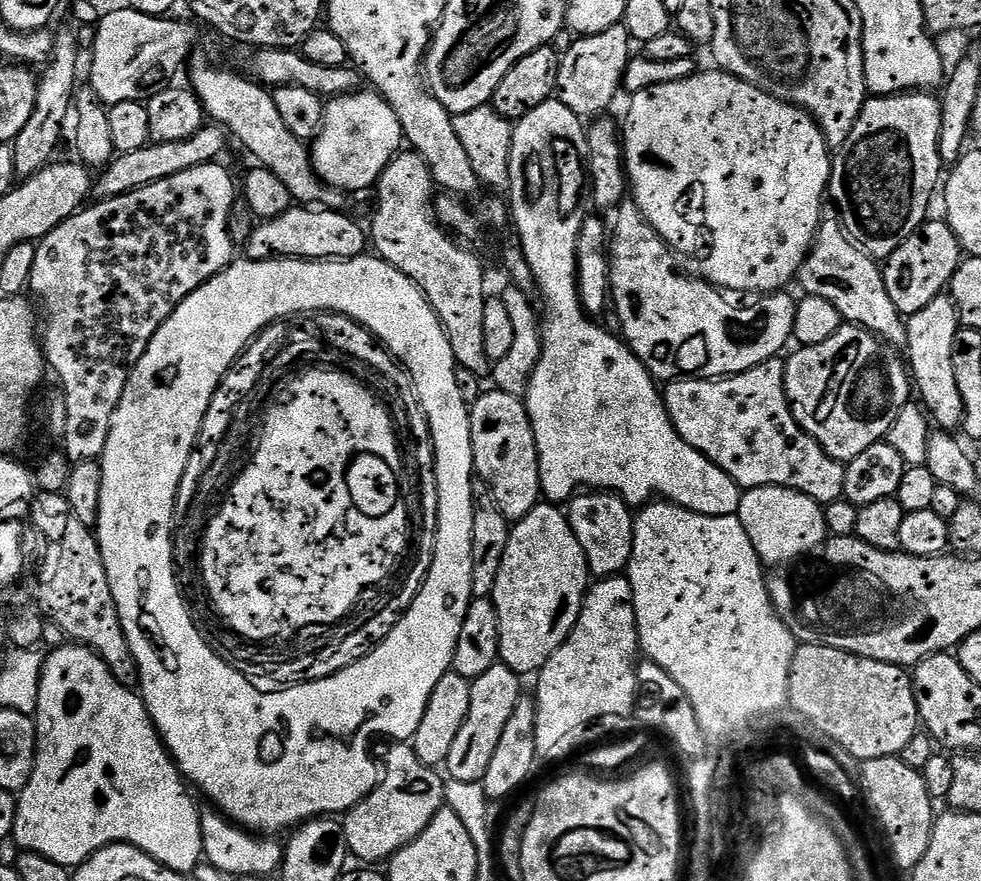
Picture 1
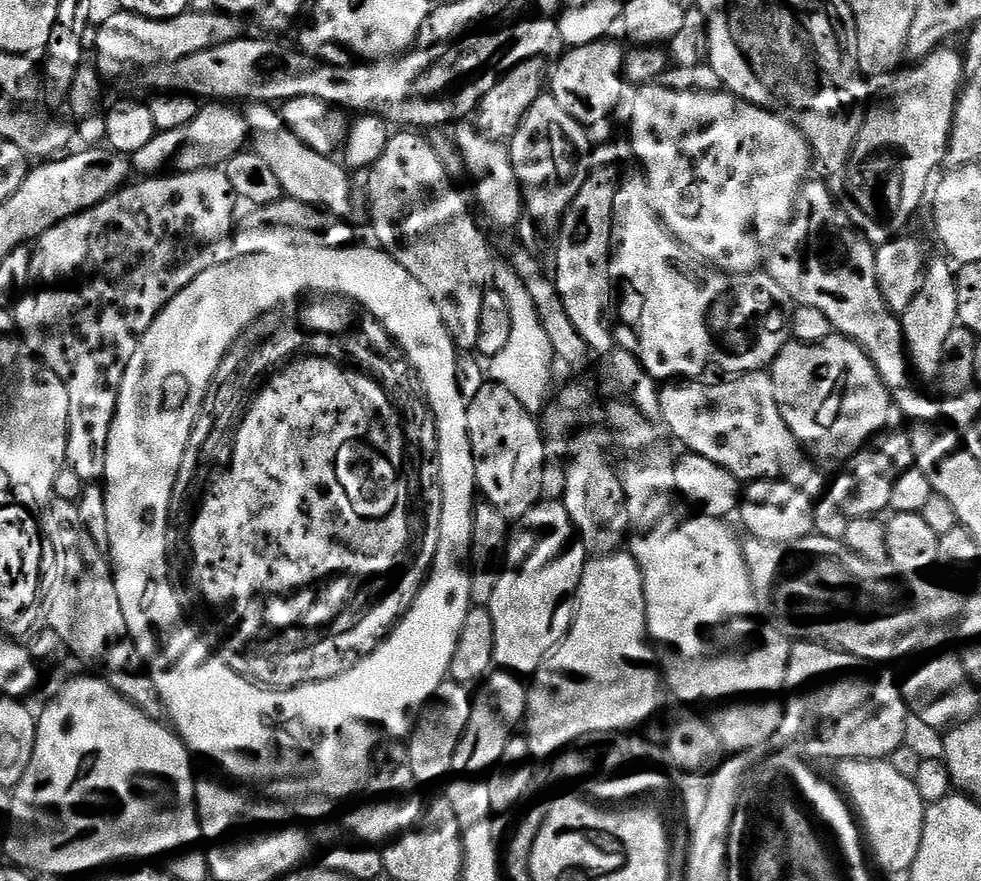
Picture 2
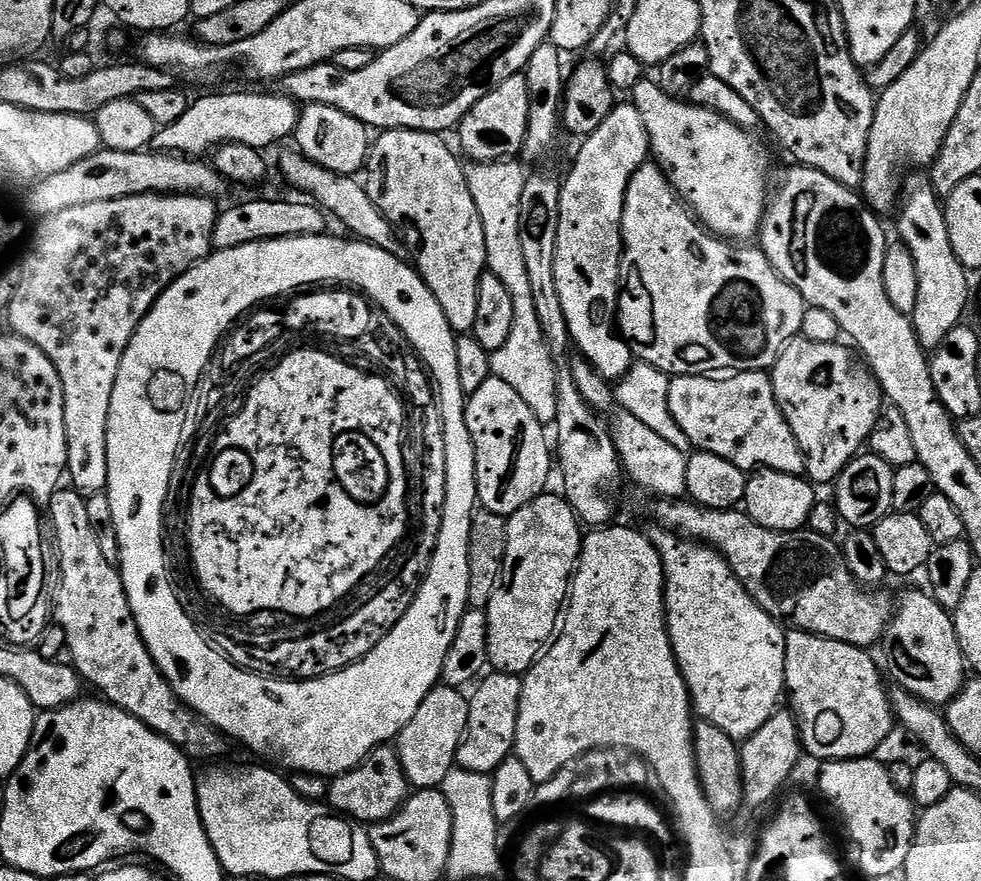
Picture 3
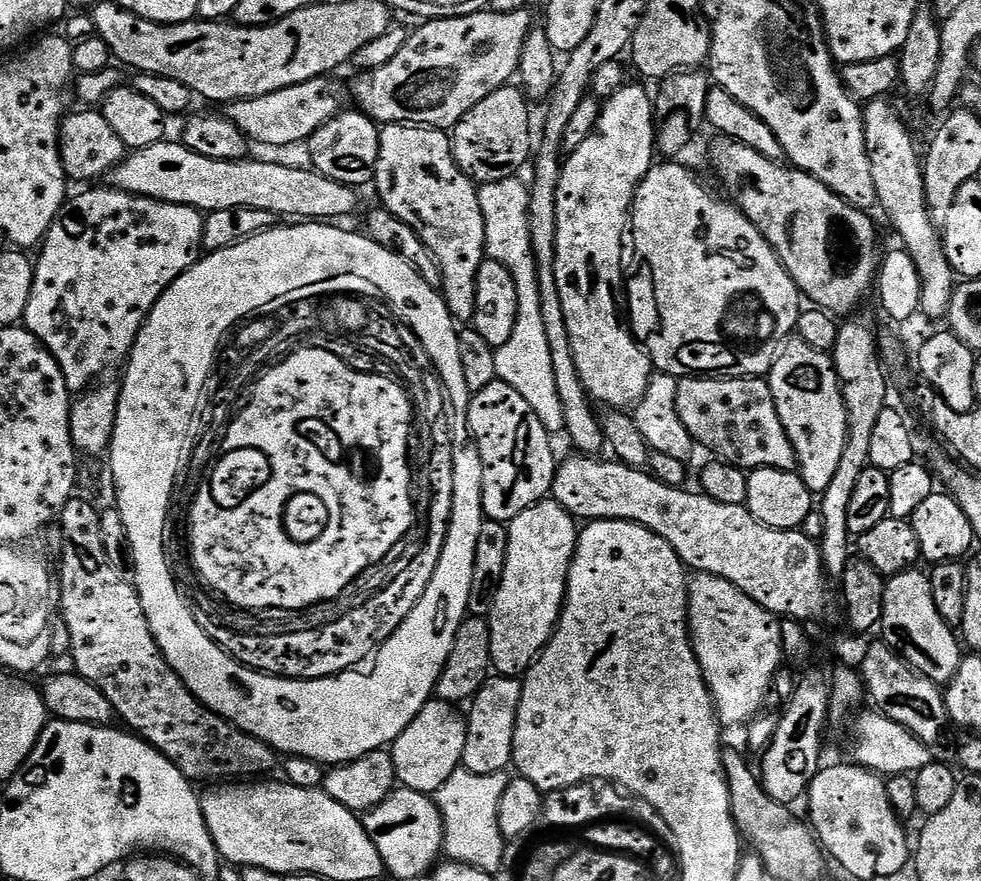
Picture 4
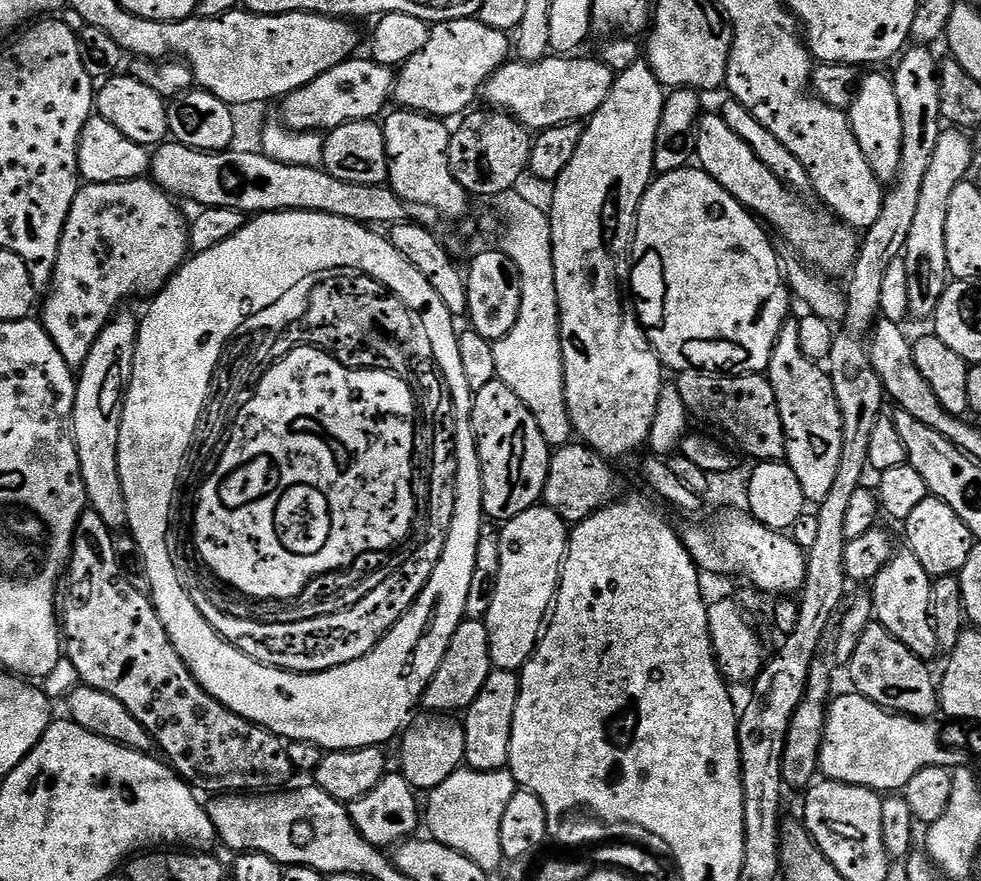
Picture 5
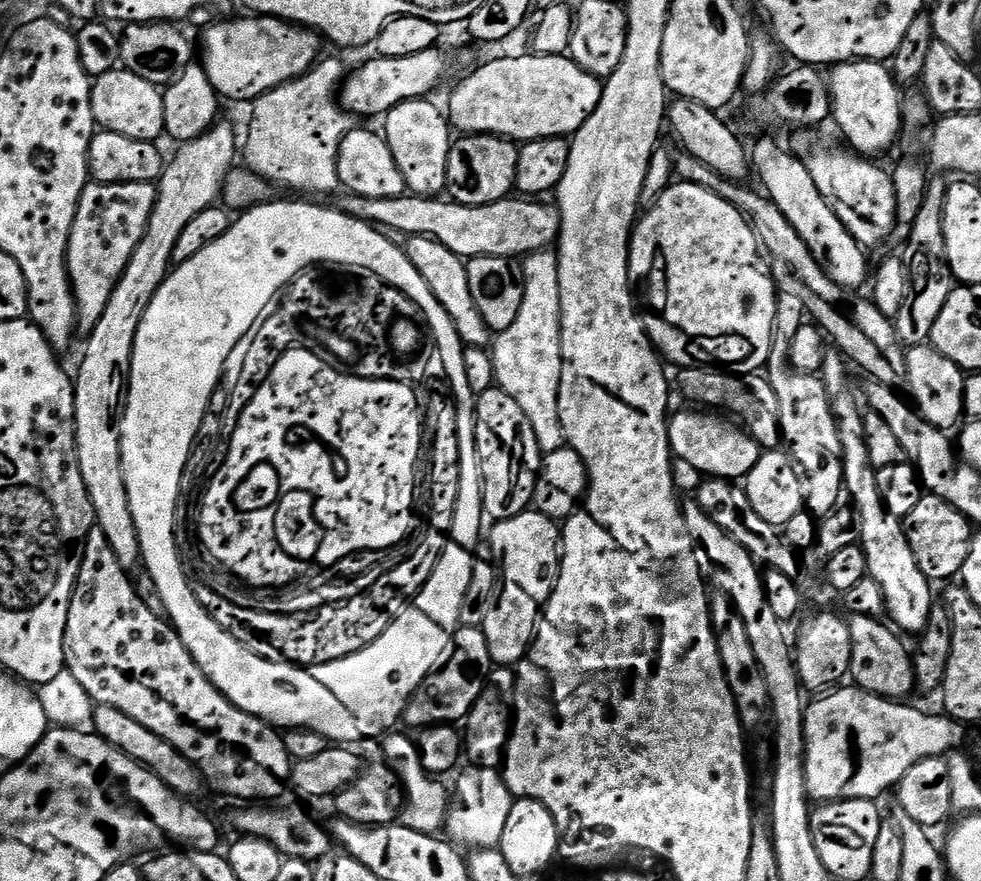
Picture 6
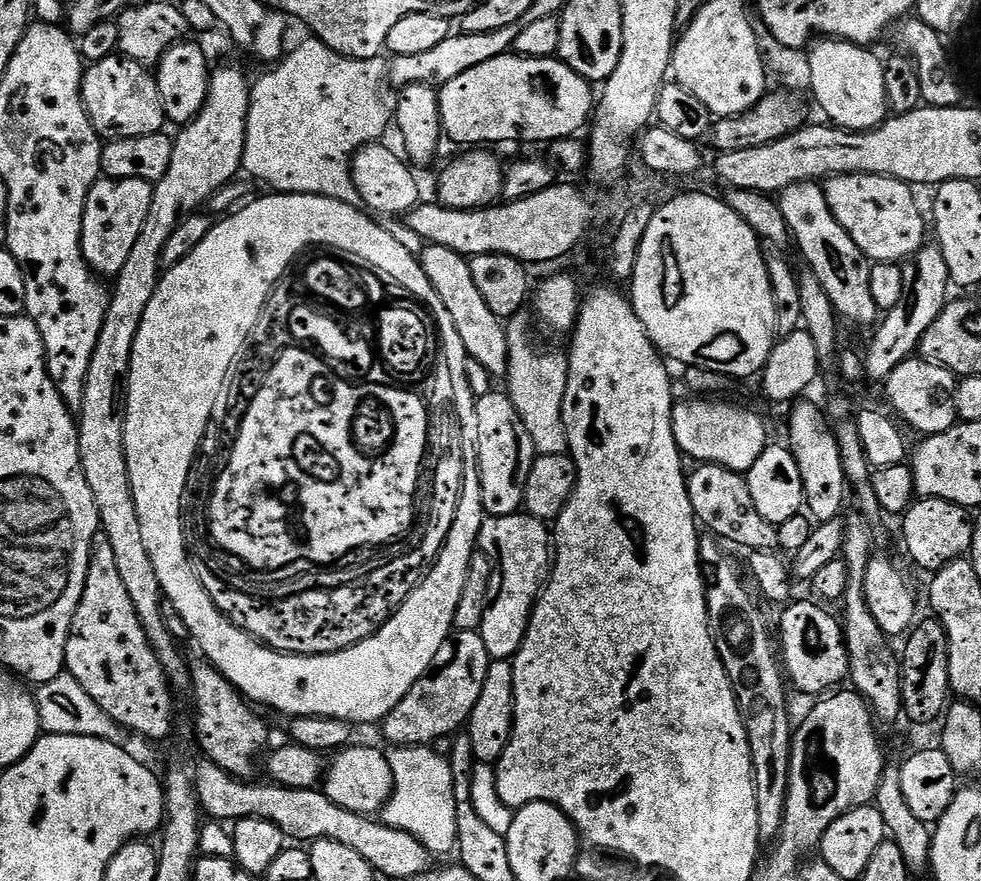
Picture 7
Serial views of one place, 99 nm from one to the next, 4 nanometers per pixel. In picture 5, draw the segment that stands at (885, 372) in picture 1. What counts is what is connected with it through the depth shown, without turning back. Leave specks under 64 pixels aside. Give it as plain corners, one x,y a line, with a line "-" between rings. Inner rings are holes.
789,318
780,327
766,375
774,386
774,398
778,402
778,410
786,434
786,463
794,470
794,474
798,474
798,482
802,482
805,501
809,505
818,506
824,501
826,494
830,494
830,486
834,486
834,477
838,475
838,458
842,458
842,418
838,410
834,386
830,382
827,371
817,361
806,358
806,354
802,354
802,342
798,342
799,325
799,319

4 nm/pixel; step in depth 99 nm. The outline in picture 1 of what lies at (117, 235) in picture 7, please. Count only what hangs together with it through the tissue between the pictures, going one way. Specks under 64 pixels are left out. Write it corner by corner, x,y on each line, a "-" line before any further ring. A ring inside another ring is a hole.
213,162
194,166
194,170
182,170
182,174
174,174
170,178
162,178
150,186
142,186
133,192
127,192
121,196
115,196
109,200
101,200
85,207
83,210
64,220
54,230
44,235
43,240
36,244
36,257
34,258
34,270
30,274
28,288
30,292
40,299
39,311
42,313
42,347
49,369
56,371
60,384
64,387
62,399
68,417
64,423
62,439
62,451
72,464
81,464
87,460
99,461
106,450
106,442
110,438
110,426
114,418
114,410
126,390
128,375
133,366
142,358
144,351
150,346
154,334
174,314
174,310
182,303
191,292
201,288
210,278
214,278
233,263
232,236
228,233
228,219
232,216
232,207
238,204
238,184
232,181
232,176
223,168
223,163

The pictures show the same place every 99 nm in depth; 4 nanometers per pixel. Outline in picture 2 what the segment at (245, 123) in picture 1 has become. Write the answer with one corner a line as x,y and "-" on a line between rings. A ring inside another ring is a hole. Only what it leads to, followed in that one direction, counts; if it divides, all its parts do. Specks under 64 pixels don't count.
252,102
243,109
244,120
248,123
251,147
270,165
270,170
278,177
278,186
282,186
284,196
289,200
306,202
315,208
323,208
331,216
342,218
353,226
360,226
366,220
366,204
356,193
352,185
349,169
336,158
318,154
318,150
310,150
302,138
284,126
284,119
279,111
268,102

